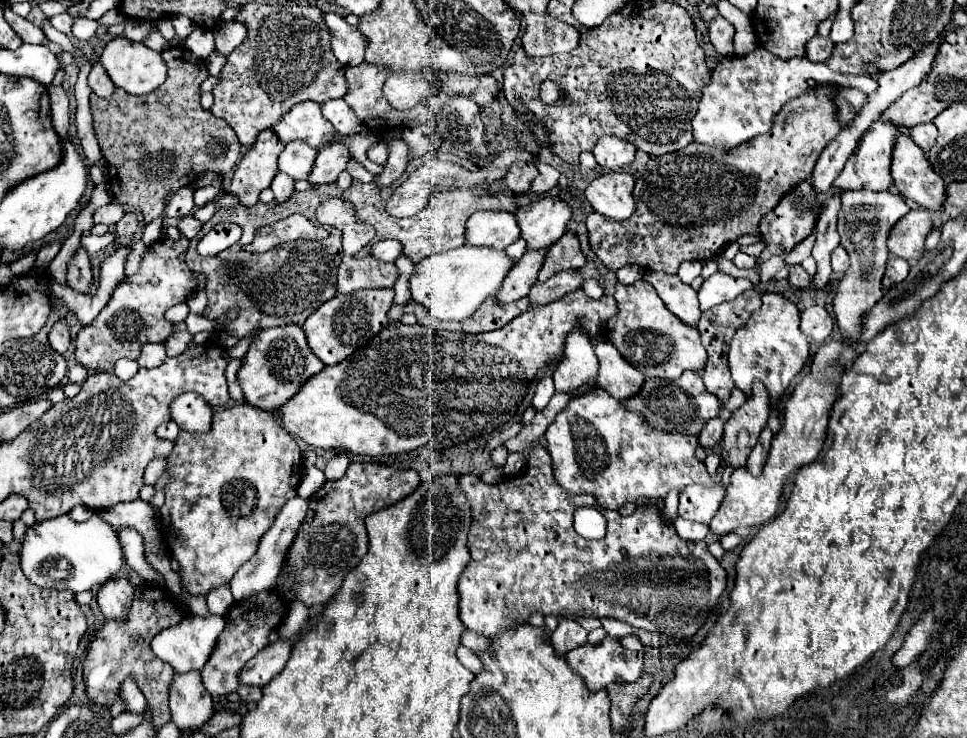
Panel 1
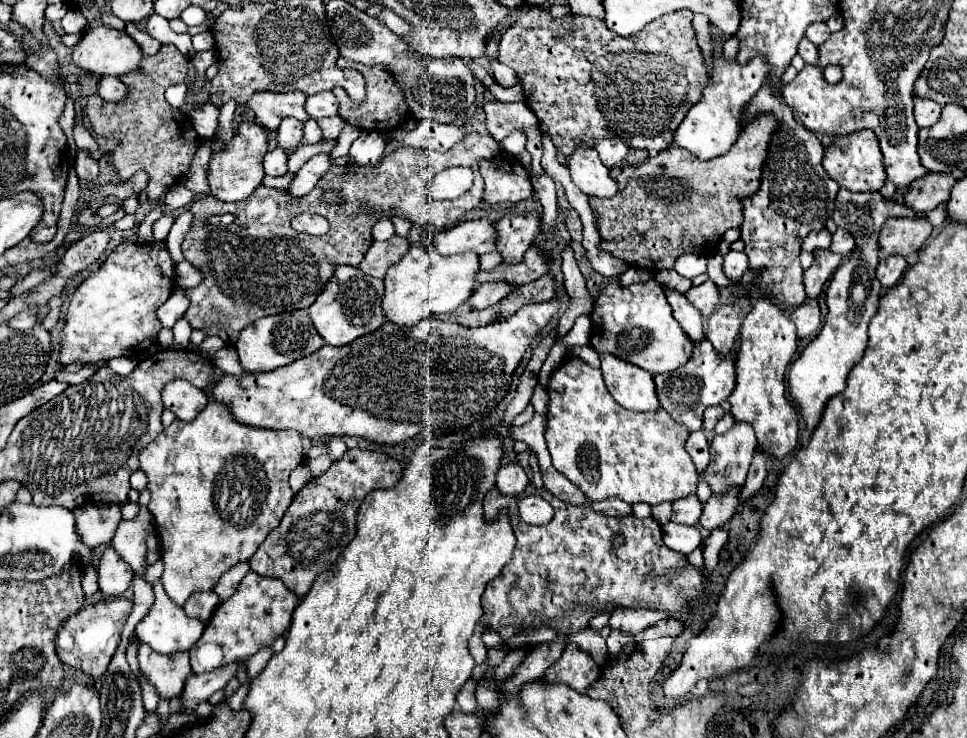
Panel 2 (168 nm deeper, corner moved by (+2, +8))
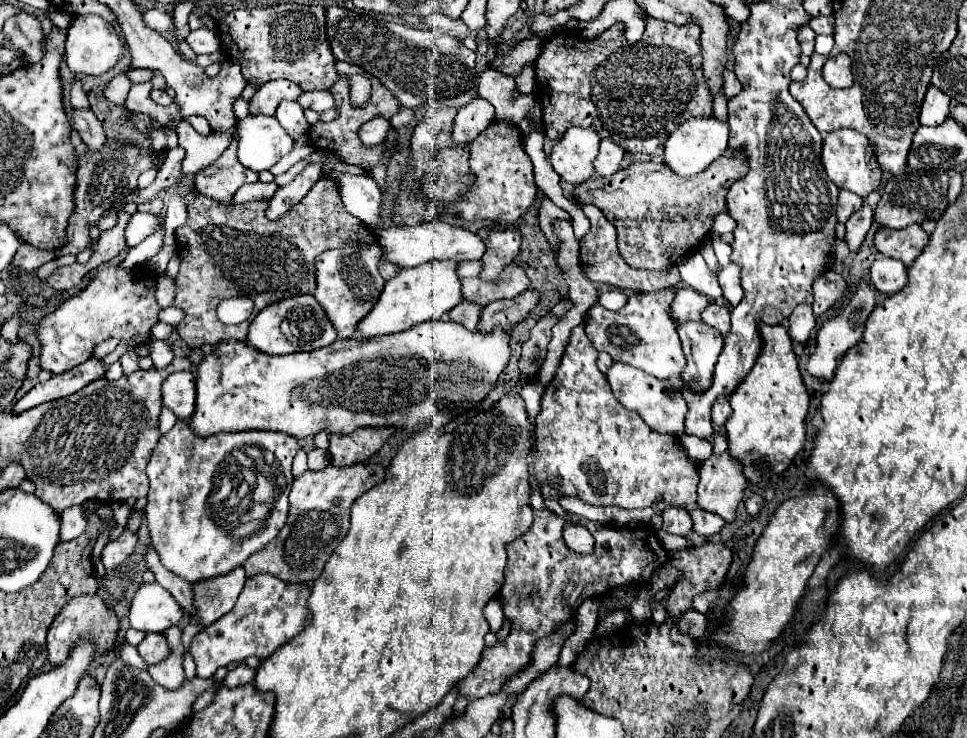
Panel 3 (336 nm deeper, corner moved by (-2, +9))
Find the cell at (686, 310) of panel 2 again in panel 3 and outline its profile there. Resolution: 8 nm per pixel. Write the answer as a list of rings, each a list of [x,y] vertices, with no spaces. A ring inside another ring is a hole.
[[[684,322],[678,326],[678,334],[688,360],[682,372],[682,384],[690,392],[702,394],[708,390],[708,384],[712,384],[714,366],[722,352],[724,336],[704,322]]]

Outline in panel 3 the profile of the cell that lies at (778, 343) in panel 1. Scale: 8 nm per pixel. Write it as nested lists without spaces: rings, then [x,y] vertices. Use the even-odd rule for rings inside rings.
[[[760,326],[764,350],[752,370],[744,376],[736,392],[732,392],[730,406],[734,410],[728,424],[724,424],[730,456],[742,464],[748,484],[760,488],[772,474],[782,474],[804,446],[804,420],[808,414],[808,390],[800,378],[798,360],[792,350],[792,340],[784,326]]]

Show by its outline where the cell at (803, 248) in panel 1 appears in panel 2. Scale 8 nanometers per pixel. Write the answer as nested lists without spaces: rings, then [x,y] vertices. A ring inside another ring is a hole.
[[[826,229],[822,231],[810,231],[810,233],[803,239],[801,249],[812,252],[816,247],[828,247],[830,245],[830,233]]]

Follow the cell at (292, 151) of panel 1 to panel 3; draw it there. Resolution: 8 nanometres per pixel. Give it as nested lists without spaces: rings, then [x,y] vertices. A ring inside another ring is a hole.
[[[282,100],[276,108],[276,120],[280,122],[280,126],[294,138],[302,138],[304,134],[308,134],[308,128],[310,124],[306,122],[304,118],[304,110],[300,108],[298,102],[292,102],[292,100]]]

